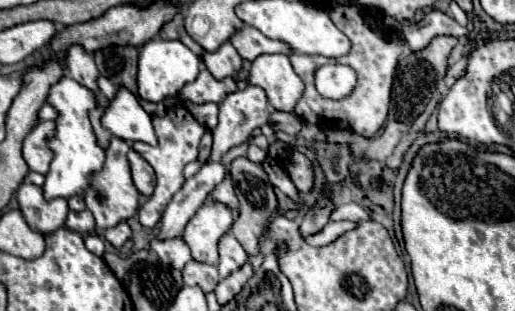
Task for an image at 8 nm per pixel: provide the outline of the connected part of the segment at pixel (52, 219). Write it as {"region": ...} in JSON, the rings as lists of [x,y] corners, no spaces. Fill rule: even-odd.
{"region":[[[24,180],[20,188],[16,190],[18,204],[22,206],[22,214],[26,222],[42,234],[54,232],[56,228],[64,226],[66,214],[68,214],[68,204],[64,198],[56,200],[44,200],[44,192],[40,186]]]}

